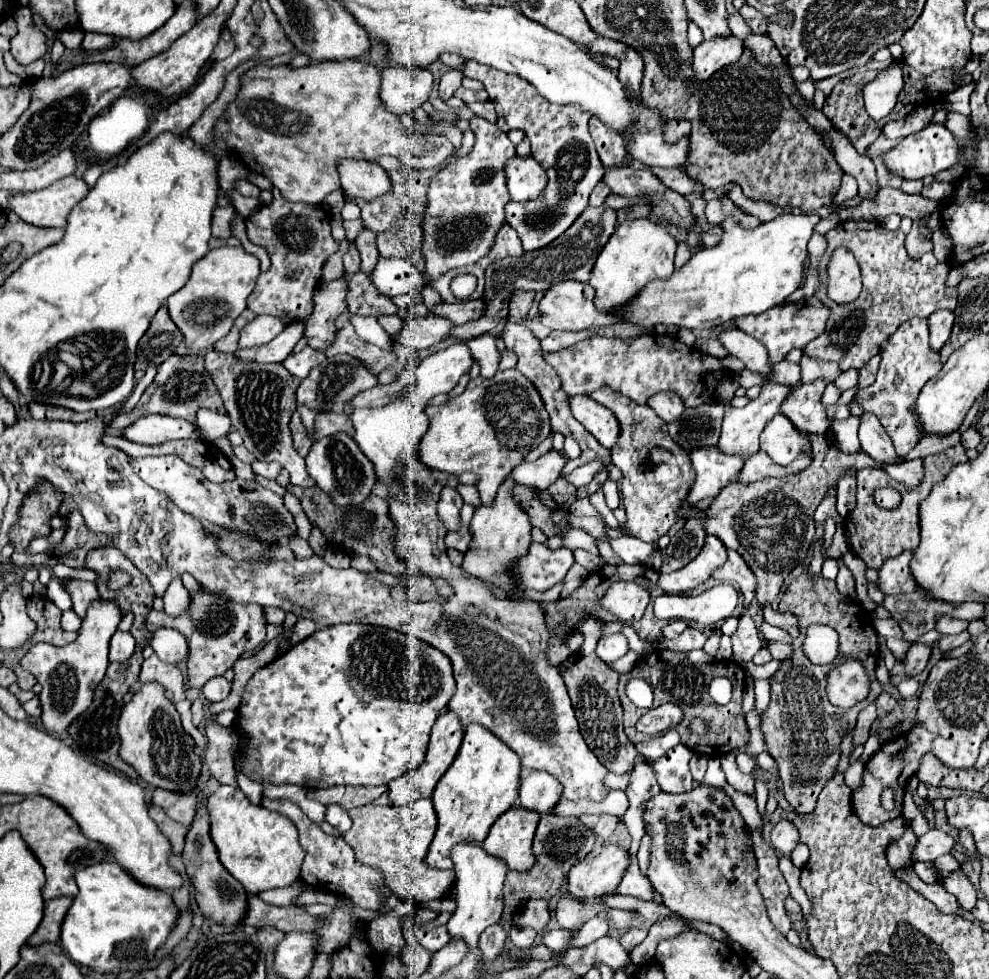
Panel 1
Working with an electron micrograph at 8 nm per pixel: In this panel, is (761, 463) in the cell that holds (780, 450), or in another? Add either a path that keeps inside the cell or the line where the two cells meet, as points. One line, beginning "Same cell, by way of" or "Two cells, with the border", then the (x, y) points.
Two cells, with the border (760, 450), (765, 451), (774, 460), (774, 463), (785, 466), (793, 463), (801, 454), (810, 453)

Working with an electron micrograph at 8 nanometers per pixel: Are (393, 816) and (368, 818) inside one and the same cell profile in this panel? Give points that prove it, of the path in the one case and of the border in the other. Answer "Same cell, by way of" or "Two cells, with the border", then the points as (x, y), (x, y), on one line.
Same cell, by way of (388, 812)

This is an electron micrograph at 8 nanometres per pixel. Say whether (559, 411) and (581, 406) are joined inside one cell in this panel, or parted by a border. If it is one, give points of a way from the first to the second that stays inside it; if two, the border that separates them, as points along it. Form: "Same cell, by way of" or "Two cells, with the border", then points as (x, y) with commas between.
Two cells, with the border (569, 397), (569, 406), (572, 415), (574, 416), (574, 419), (577, 419), (597, 439), (597, 442), (600, 443), (601, 446), (607, 447), (610, 450)

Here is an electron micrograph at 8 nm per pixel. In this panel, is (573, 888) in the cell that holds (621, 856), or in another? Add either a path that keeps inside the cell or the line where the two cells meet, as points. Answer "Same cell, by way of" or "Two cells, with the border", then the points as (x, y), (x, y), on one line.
Same cell, by way of (598, 870), (573, 886)

